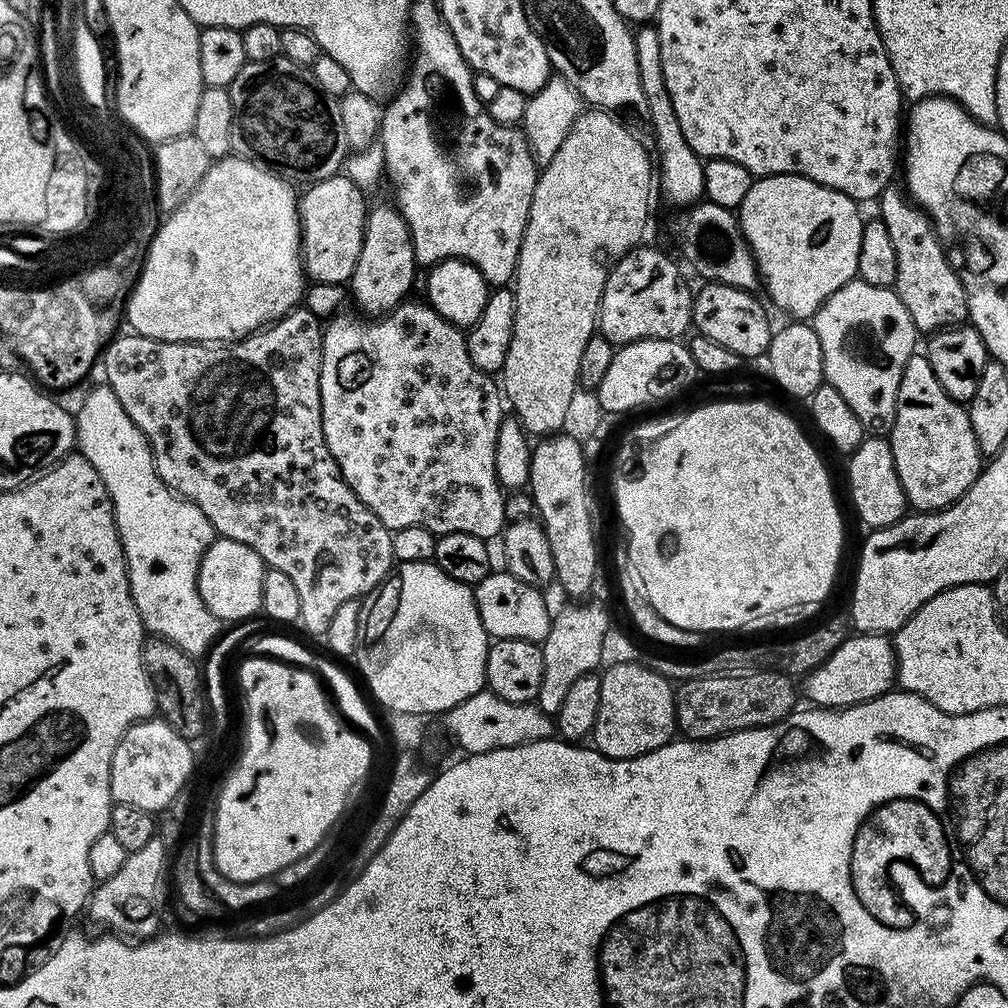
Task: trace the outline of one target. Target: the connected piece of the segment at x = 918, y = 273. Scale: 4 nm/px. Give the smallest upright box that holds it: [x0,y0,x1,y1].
[878,186,968,334]

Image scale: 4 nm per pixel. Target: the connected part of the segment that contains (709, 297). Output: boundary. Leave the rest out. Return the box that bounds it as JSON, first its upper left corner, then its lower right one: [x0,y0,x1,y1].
[692,283,773,358]

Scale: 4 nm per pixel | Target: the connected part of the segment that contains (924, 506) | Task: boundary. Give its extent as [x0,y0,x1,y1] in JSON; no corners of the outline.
[890,354,982,512]

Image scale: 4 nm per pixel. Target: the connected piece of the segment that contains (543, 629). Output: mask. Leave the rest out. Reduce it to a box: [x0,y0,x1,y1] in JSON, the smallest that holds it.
[475,570,553,642]

